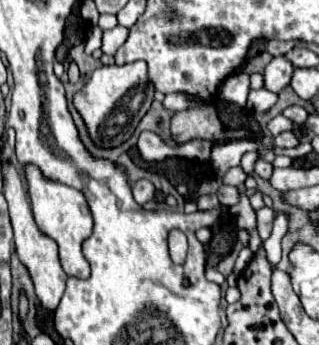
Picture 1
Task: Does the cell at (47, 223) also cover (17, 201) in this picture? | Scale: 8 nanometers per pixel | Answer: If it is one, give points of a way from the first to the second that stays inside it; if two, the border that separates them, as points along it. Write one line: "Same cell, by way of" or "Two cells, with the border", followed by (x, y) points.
Two cells, with the border (26, 188), (36, 225), (38, 225), (38, 229), (46, 237), (51, 237), (56, 242), (56, 245), (58, 245), (62, 269), (69, 276)

